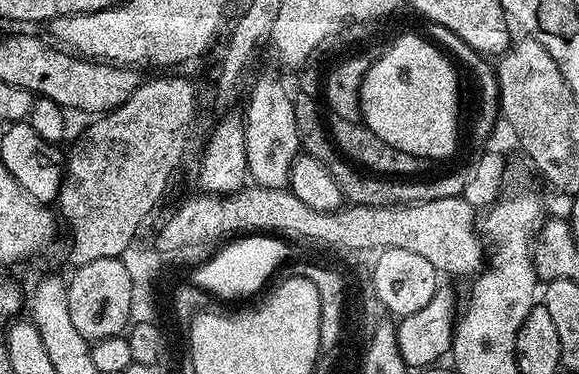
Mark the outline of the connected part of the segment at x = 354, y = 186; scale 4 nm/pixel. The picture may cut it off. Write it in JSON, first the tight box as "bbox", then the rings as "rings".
{"bbox":[294,96,465,207],"rings":[[[297,96],[295,98],[294,119],[300,136],[300,148],[305,154],[330,171],[338,183],[338,187],[344,193],[345,202],[353,205],[365,205],[366,207],[390,207],[391,205],[413,205],[414,203],[430,203],[430,199],[450,199],[459,197],[465,186],[465,174],[463,171],[448,173],[445,177],[436,177],[433,181],[428,179],[385,179],[379,175],[369,175],[361,171],[357,166],[349,163],[338,152],[329,130],[326,128],[326,121],[320,118],[320,109],[317,98]]]}

